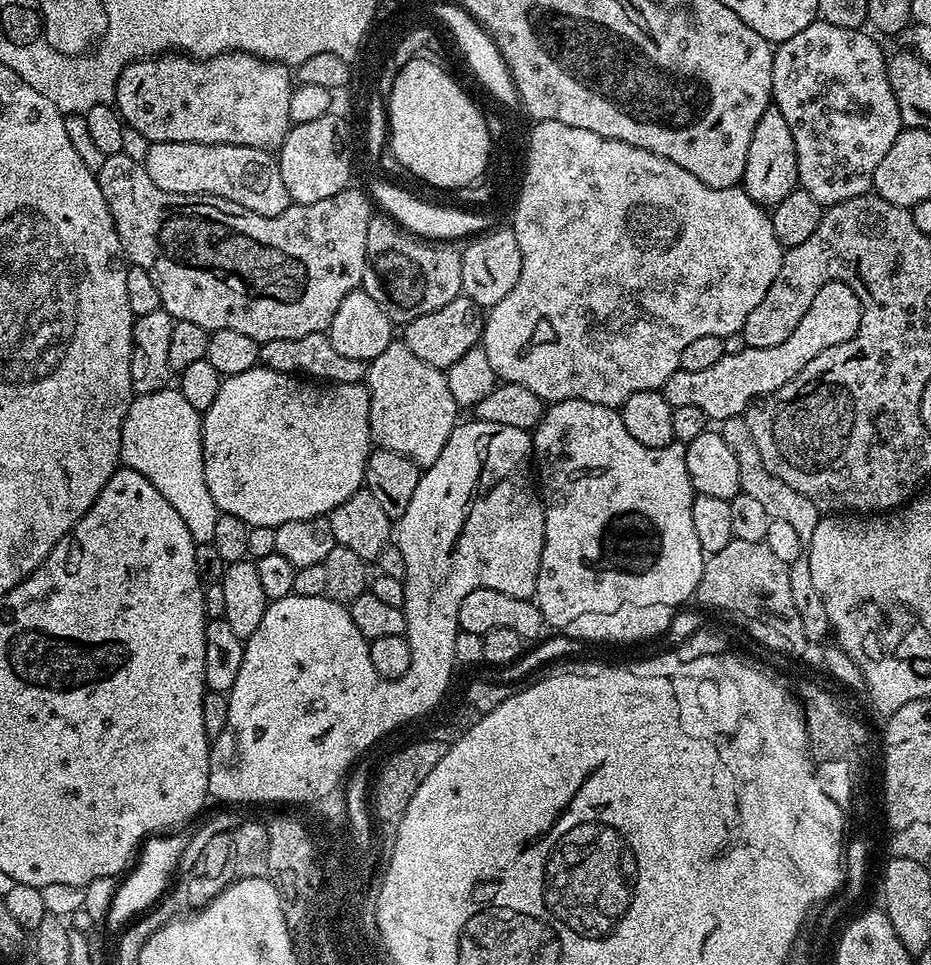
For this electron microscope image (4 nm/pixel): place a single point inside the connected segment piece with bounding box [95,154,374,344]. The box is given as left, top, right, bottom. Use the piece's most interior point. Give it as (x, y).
(216, 264)

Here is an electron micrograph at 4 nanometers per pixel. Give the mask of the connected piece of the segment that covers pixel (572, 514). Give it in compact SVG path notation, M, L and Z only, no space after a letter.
M558 400L545 411L540 424L531 433L534 468L538 473L538 488L542 493L544 506L544 545L542 546L542 562L538 570L538 582L534 602L544 615L545 625L561 635L575 638L581 642L636 642L654 638L666 631L673 618L672 604L684 604L696 595L696 587L702 578L706 559L702 546L698 546L698 538L694 531L694 522L690 515L692 505L692 483L684 461L685 445L673 442L661 448L642 446L626 430L619 411L607 408L594 402L581 400Z

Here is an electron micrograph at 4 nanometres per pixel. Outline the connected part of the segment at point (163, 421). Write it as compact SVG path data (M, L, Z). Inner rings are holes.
M179 387L136 396L122 422L120 462L123 467L138 470L178 510L178 518L186 522L186 530L197 544L210 544L221 511L210 498L204 477L203 429L202 414L182 398Z

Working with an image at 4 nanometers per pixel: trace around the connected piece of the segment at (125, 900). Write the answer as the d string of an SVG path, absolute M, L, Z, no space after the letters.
M182 828L169 834L149 837L141 845L139 854L129 872L121 879L122 884L112 898L108 908L108 922L115 932L121 931L128 923L149 911L164 896L175 877L178 864L184 860L184 854L194 839L189 829Z

